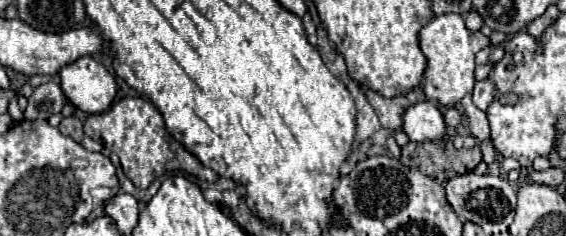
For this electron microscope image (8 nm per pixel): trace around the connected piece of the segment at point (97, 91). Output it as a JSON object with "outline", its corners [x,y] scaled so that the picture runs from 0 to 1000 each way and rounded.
{"outline":[[[145,237],[106,297],[113,407],[152,483],[187,475],[205,415],[201,322],[163,237]]]}

